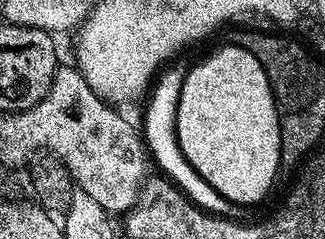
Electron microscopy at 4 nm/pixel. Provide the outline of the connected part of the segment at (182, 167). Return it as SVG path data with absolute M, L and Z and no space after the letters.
M176 59L171 63L163 66L162 72L155 78L154 84L150 89L148 101L148 121L157 129L158 132L164 133L164 169L167 180L173 182L177 189L184 194L188 200L199 205L205 213L212 213L216 217L226 217L230 221L243 222L246 213L245 206L236 204L235 201L227 201L223 195L214 187L210 187L210 183L206 183L206 179L202 179L202 175L198 175L198 171L194 171L194 167L181 155L180 146L176 144L175 132L169 131L173 128L176 120L176 108L178 107L178 99L182 95L182 83L184 77L190 68L189 62L180 61L184 59Z

